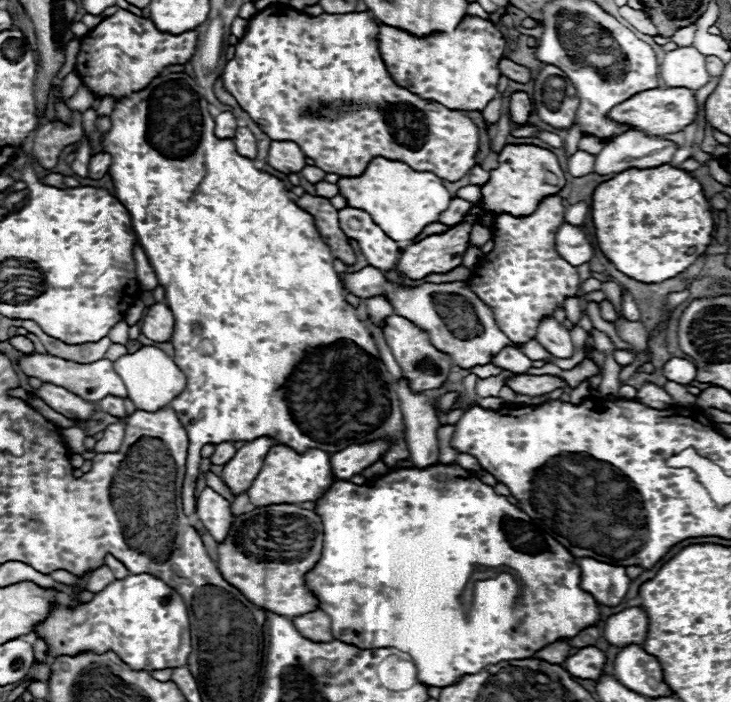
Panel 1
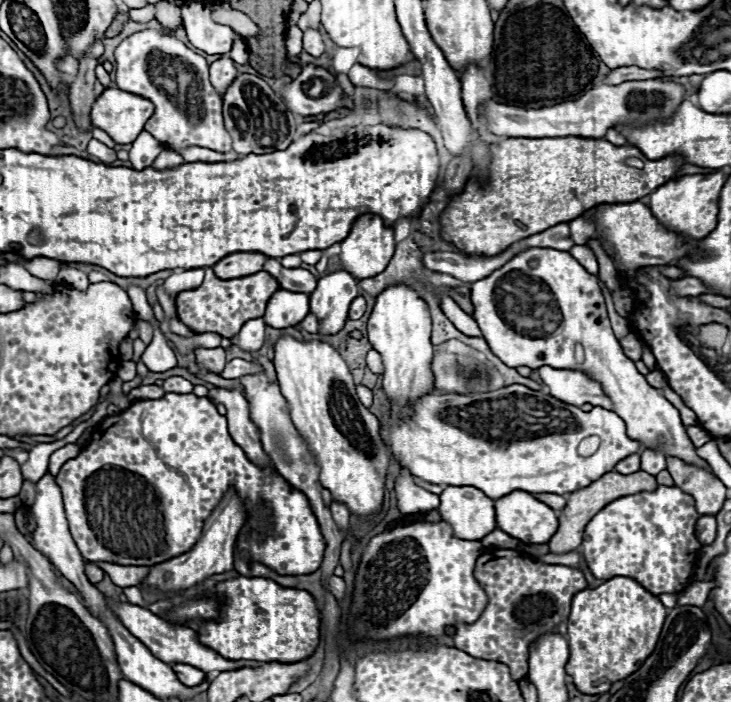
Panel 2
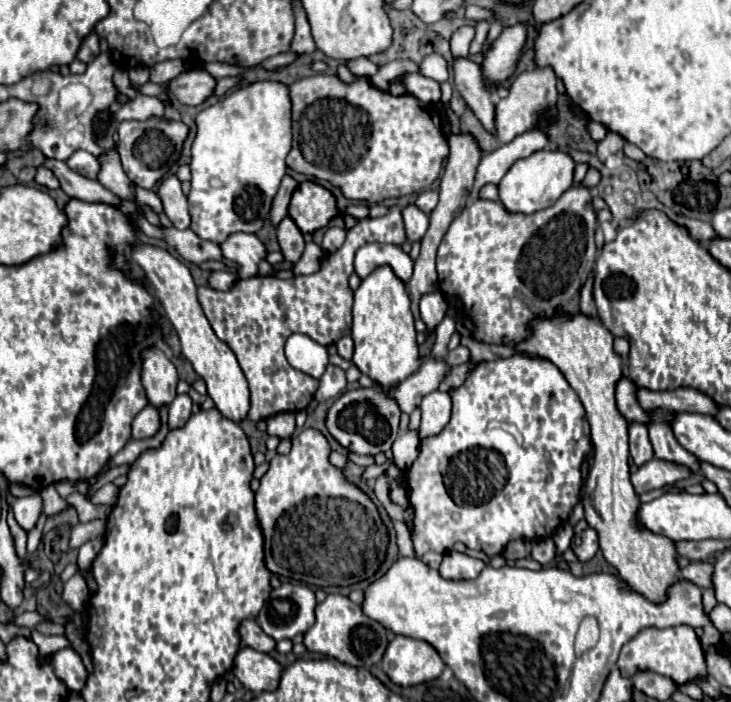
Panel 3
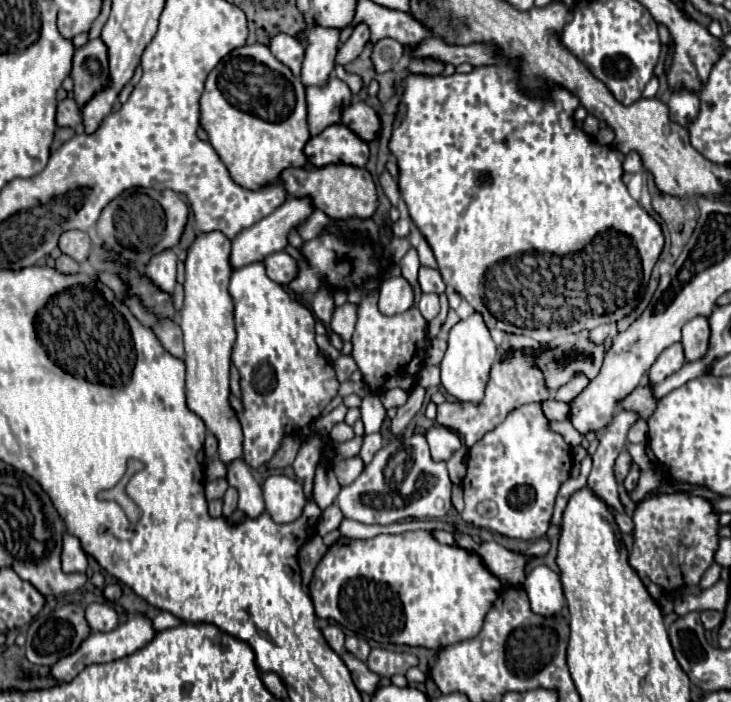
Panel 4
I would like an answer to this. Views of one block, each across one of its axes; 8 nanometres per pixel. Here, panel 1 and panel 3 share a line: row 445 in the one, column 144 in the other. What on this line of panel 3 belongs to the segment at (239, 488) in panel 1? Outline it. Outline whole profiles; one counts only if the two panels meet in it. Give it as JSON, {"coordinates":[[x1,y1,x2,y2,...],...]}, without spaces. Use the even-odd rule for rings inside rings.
{"coordinates":[[148,244,134,246,132,260,144,270,154,296,158,298,160,306,166,312,166,318,170,320,170,324,174,326,174,330,180,338,182,356,192,364,194,372,206,382,208,396,214,400,214,406,218,408,218,412,234,422,240,422,248,412,248,384,246,384,246,378,244,378,230,346,214,334,214,330,198,302,196,284,192,280,190,270,168,250,148,246]]}

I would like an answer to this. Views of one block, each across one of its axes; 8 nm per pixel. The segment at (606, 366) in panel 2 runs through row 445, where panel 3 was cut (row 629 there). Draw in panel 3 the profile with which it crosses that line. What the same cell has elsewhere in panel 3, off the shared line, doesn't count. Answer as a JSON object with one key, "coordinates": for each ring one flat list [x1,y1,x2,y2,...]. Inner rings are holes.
{"coordinates":[[686,624,670,626,664,630,658,630,658,628,640,630,630,642,626,642,622,646,616,666,624,678,632,678,634,674,646,672,646,670,674,678,674,682,678,682,678,684,688,682,688,680,696,678,698,674,706,676,706,662,704,662,702,646,700,646,692,626,686,626]]}

